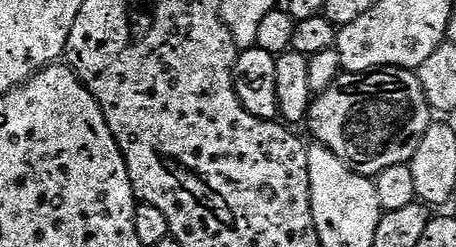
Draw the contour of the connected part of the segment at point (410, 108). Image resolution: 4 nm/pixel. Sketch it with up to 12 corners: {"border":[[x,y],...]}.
{"border":[[341,73],[306,126],[354,172],[411,163],[434,111],[419,73]]}

